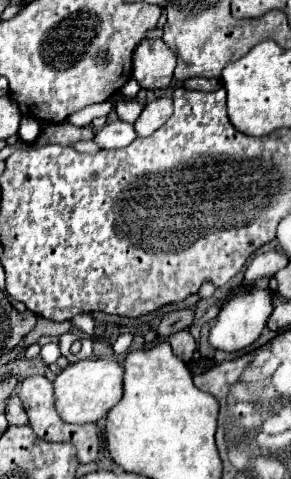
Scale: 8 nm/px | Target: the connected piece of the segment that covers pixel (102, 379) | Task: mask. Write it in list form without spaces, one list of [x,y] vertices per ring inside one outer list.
[[[92,358],[70,364],[54,380],[54,406],[58,416],[68,424],[88,424],[104,418],[122,398],[124,368],[108,358]]]

